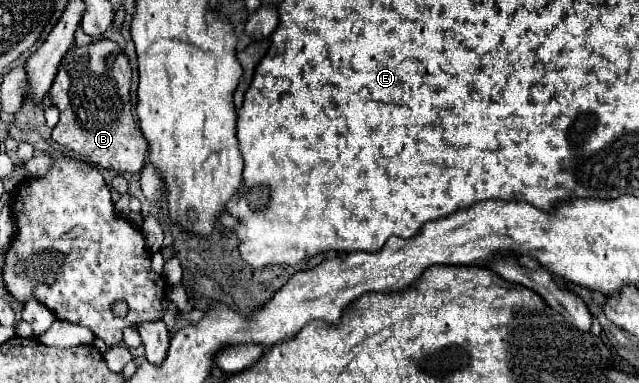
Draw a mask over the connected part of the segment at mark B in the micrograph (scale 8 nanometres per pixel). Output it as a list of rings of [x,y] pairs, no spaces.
[[[100,38],[88,46],[72,46],[64,54],[48,92],[50,104],[60,112],[60,122],[52,130],[54,142],[100,168],[140,172],[146,162],[148,144],[132,116],[130,78],[130,62],[116,42]]]

